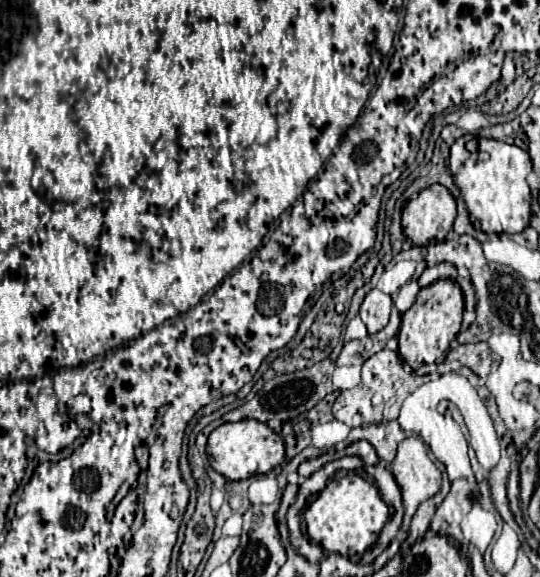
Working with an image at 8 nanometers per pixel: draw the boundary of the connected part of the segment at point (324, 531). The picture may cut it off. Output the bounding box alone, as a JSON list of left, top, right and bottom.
[304,474,390,556]

